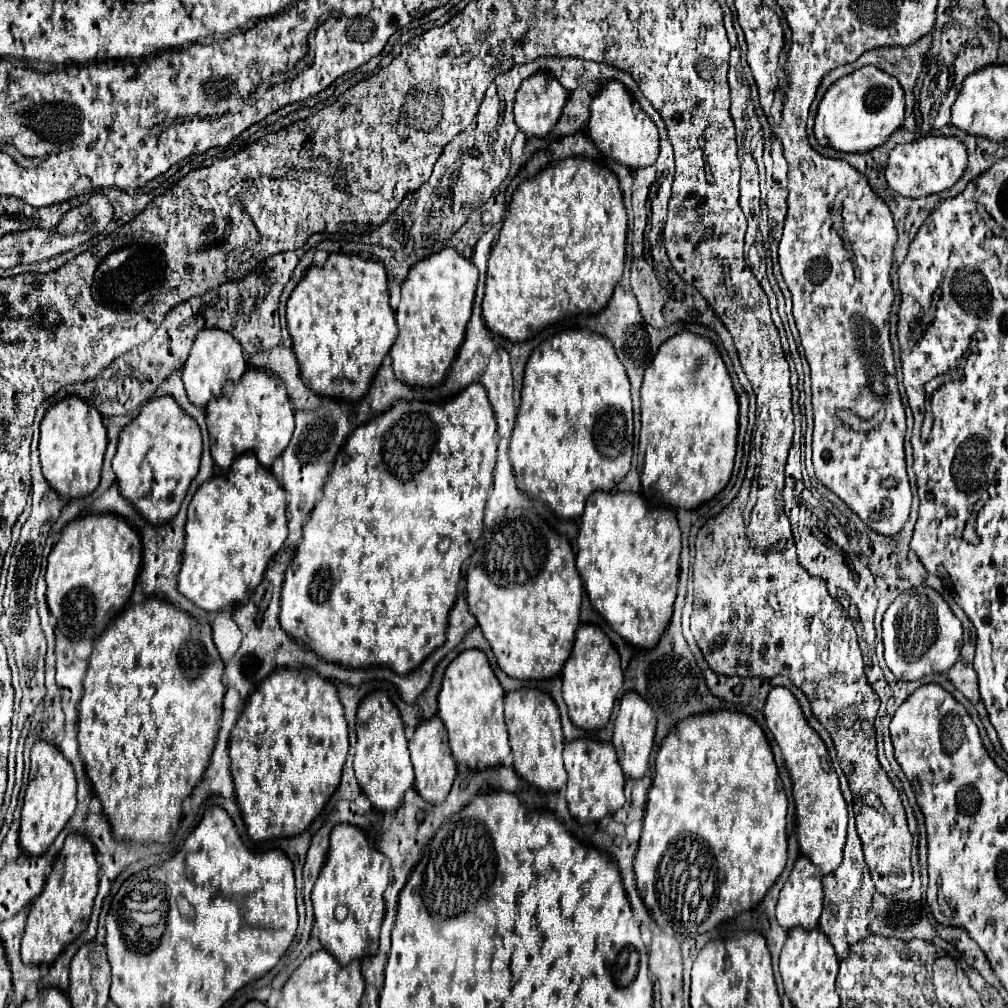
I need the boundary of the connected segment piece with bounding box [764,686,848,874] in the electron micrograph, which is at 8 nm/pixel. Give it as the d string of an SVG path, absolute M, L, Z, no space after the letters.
M772 688L766 698L764 718L768 730L774 734L782 756L786 760L786 768L790 772L794 784L794 802L796 802L796 838L804 856L812 860L820 868L822 874L830 874L842 862L842 850L846 842L846 826L848 812L846 802L838 786L838 776L832 768L832 760L828 756L826 744L812 730L798 700L792 696L788 688Z

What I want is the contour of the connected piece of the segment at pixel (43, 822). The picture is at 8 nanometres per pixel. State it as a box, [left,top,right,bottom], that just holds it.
[20,740,76,856]

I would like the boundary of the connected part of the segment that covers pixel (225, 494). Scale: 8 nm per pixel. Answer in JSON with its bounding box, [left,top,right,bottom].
[178,452,288,610]

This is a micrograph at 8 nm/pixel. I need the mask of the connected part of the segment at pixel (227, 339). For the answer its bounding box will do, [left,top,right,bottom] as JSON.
[182,328,248,408]

